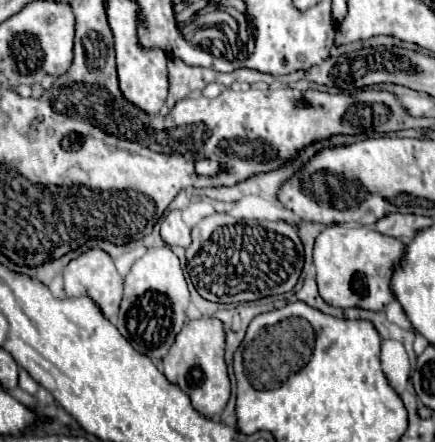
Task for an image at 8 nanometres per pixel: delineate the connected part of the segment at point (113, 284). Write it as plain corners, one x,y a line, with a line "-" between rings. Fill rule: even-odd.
89,249
79,257
75,257
73,261
69,261
69,265
63,271
63,279
67,297
81,297
81,295
91,297
101,307
103,315
109,319
119,313
119,303
123,297
123,277
115,269
111,255
105,253
103,249

